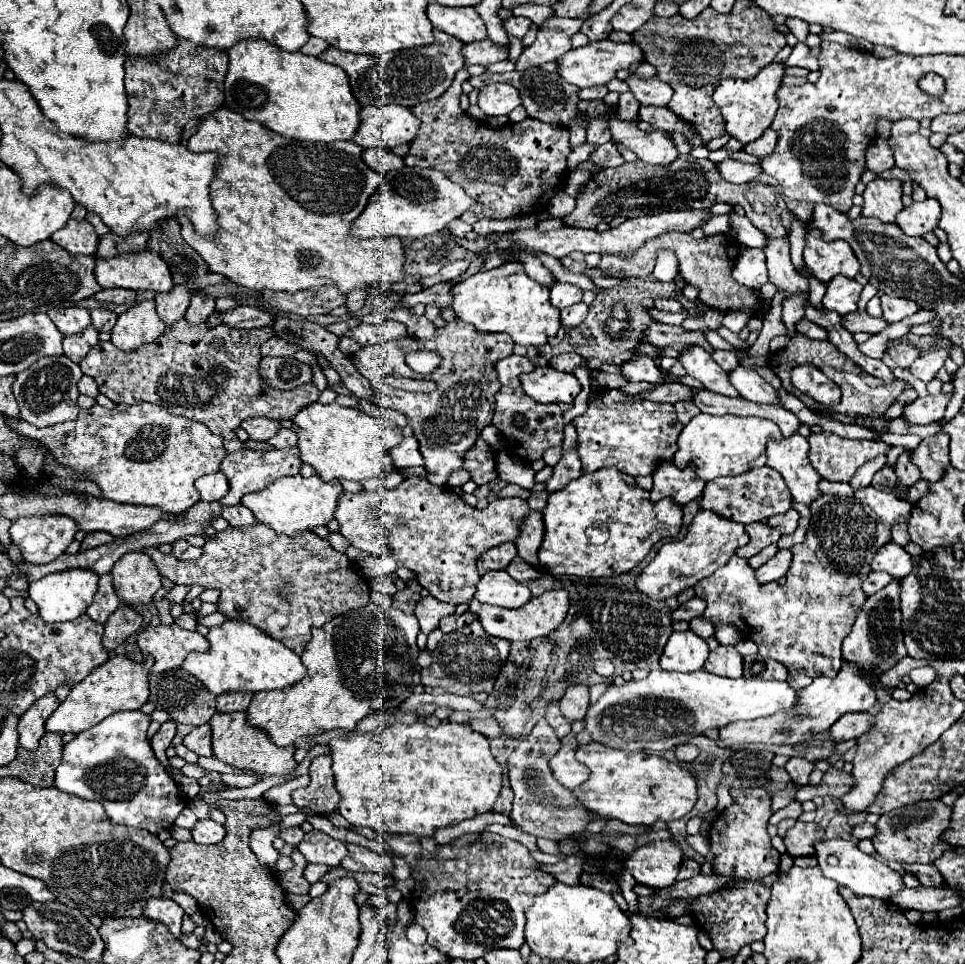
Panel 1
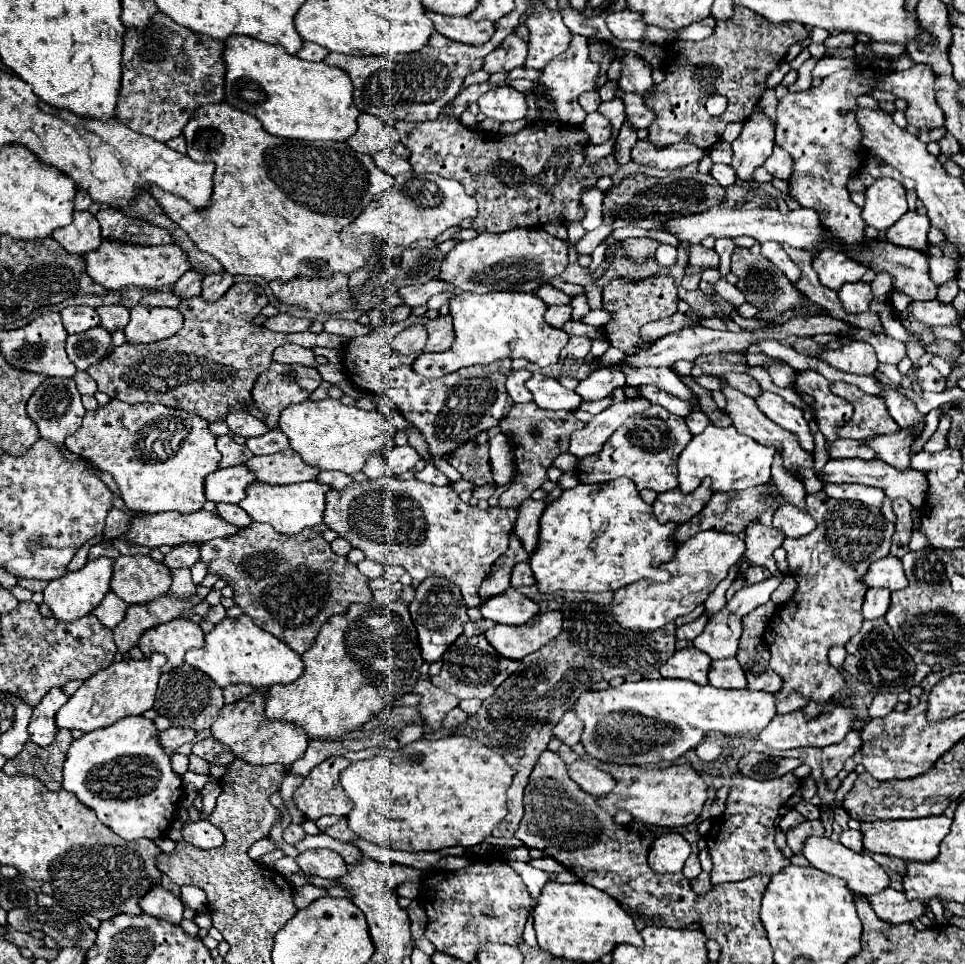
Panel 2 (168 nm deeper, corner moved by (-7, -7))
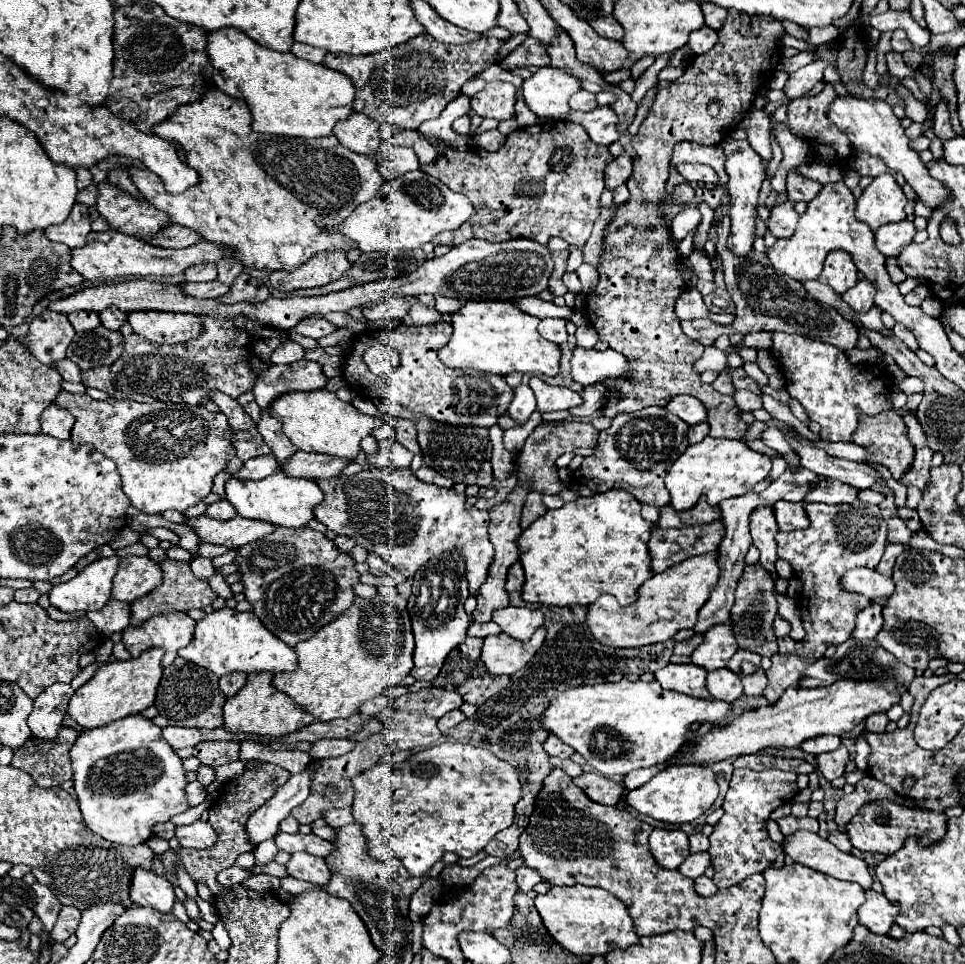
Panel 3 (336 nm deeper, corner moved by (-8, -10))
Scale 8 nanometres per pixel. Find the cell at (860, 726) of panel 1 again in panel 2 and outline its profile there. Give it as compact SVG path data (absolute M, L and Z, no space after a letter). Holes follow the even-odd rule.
M850 730L842 742L832 744L822 750L822 772L824 778L830 780L834 778L842 768L844 760L848 760L856 750L860 750L860 732Z

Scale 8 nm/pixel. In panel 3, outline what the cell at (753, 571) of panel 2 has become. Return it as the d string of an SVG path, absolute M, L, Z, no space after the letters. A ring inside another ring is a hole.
M757 563L753 567L745 567L737 591L735 605L731 609L731 621L735 625L735 637L739 641L739 649L751 649L753 653L773 657L777 653L777 639L773 635L773 619L777 617L777 603L773 597L773 579L771 575Z

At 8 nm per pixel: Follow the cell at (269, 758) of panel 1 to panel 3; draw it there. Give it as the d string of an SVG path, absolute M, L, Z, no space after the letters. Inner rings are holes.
M253 673L247 677L247 685L233 695L233 699L227 699L223 705L223 727L229 733L247 733L257 737L271 737L271 741L257 741L263 747L271 747L277 739L287 737L289 733L299 731L301 727L313 723L315 719L299 709L285 693L279 693L273 685L271 673Z

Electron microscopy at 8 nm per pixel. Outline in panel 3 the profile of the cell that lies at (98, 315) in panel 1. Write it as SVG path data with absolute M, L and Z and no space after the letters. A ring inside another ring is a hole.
M105 309L99 313L99 317L101 317L101 325L113 331L117 331L127 321L127 315L119 309Z

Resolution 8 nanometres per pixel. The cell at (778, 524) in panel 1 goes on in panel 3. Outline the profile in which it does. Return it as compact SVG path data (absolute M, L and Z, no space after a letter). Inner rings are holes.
M777 501L773 505L777 525L781 531L795 531L809 527L807 513L803 509L803 503L789 503L789 501Z

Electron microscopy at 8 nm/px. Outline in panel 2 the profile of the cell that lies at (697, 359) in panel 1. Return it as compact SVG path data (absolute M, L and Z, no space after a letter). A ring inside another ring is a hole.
M724 386L722 392L728 398L726 412L740 434L746 434L760 444L779 449L786 468L790 464L814 466L814 458L808 458L808 454L800 450L796 438L792 438L792 434L788 434L786 430L780 430L774 422L768 422L768 418L764 418L752 398L740 394L738 390L732 390L730 386Z

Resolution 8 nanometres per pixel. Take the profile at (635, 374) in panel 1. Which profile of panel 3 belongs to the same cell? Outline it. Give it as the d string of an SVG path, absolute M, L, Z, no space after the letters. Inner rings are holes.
M677 395L677 397L673 397L665 405L665 409L669 409L669 413L675 413L677 417L681 417L687 425L701 423L707 417L705 405L699 399L691 397L691 395Z

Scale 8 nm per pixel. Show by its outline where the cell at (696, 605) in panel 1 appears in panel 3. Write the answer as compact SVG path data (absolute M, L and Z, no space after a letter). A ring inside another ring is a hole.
M695 633L691 639L675 643L675 653L677 653L677 655L691 655L691 653L695 651L695 647L697 647L701 641L703 641L703 635Z

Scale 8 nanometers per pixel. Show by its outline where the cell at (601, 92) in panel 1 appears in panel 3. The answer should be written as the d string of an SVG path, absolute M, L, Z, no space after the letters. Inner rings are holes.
M579 91L569 99L569 105L573 111L585 111L587 113L587 111L593 111L597 107L597 99L595 99L595 93Z

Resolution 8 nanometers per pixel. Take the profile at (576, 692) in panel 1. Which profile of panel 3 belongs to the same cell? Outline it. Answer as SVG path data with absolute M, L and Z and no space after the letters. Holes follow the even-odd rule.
M553 735L547 737L543 747L549 755L557 755L557 757L571 757L575 753L575 749L569 749L569 745L565 745L559 737L553 737Z

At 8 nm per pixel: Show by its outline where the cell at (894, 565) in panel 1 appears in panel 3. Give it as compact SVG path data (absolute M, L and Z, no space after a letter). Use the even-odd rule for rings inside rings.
M853 569L843 575L841 579L843 587L853 593L861 593L869 599L881 599L881 597L891 597L895 583L893 577L885 577L883 573L875 573L875 569Z

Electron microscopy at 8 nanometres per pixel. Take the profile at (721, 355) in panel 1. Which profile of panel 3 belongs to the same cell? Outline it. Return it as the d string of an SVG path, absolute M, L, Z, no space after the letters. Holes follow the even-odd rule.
M739 389L735 393L735 403L741 411L755 411L755 409L761 409L763 407L763 401L761 401L761 395L749 391L749 389Z

